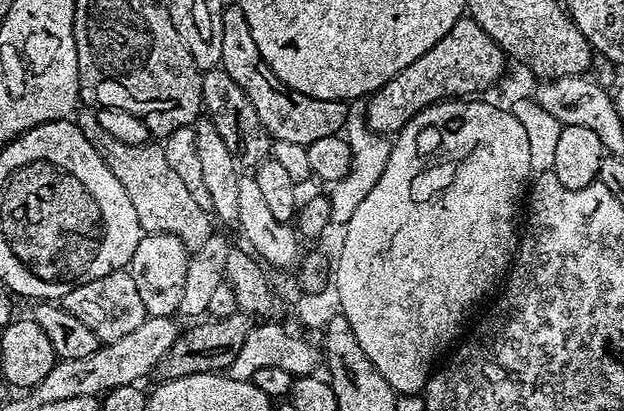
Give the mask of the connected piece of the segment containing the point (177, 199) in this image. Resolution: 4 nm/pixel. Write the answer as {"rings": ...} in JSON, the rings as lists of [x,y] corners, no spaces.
{"rings":[[[83,109],[74,115],[75,126],[81,128],[81,136],[85,136],[85,140],[89,140],[89,144],[93,144],[93,148],[101,156],[101,160],[105,160],[109,172],[113,172],[113,176],[117,176],[117,181],[121,183],[121,188],[125,188],[125,192],[137,212],[137,220],[143,231],[148,234],[177,236],[183,241],[184,247],[191,252],[203,247],[213,235],[212,215],[203,210],[201,204],[197,204],[197,200],[193,200],[189,188],[185,188],[185,183],[177,177],[177,172],[173,172],[169,160],[165,160],[162,145],[154,146],[151,142],[126,142],[125,139],[110,134],[99,123],[94,109]]]}

